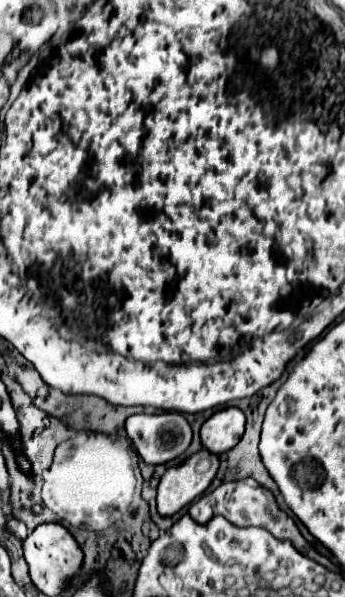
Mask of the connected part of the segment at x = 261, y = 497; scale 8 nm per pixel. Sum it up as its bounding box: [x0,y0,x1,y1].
[188,478,308,552]

